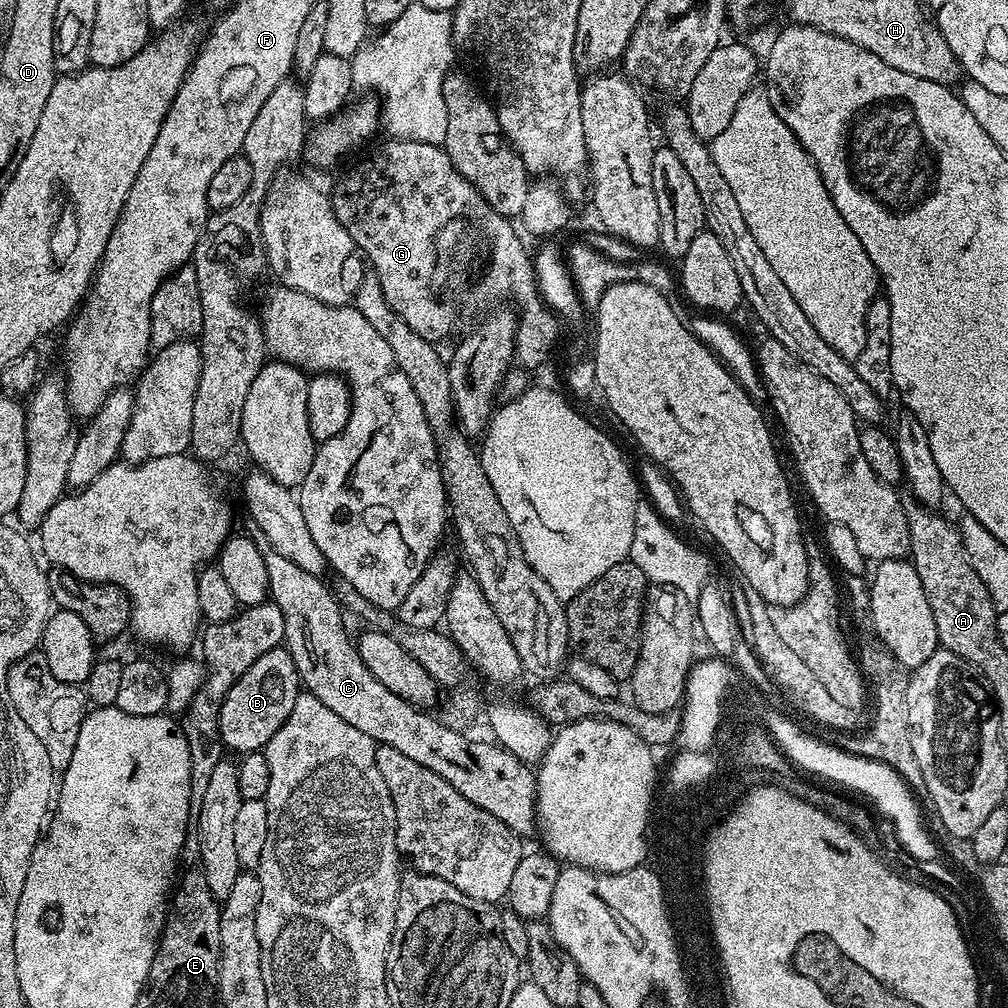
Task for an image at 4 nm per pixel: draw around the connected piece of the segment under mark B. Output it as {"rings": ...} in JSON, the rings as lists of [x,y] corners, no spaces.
{"rings":[[[281,646],[262,654],[258,662],[230,686],[220,707],[220,743],[225,749],[233,748],[236,754],[259,752],[278,734],[278,730],[290,718],[294,702],[300,697],[302,685],[294,666],[294,658],[287,647]]]}

